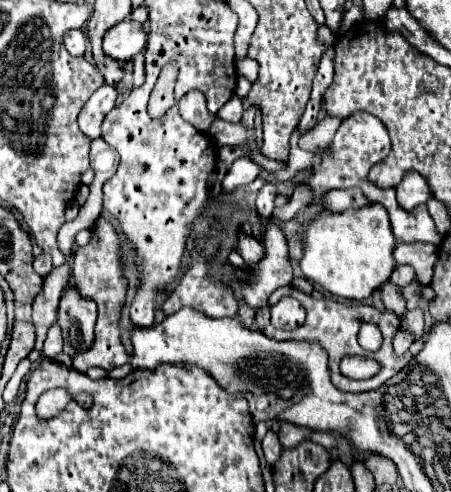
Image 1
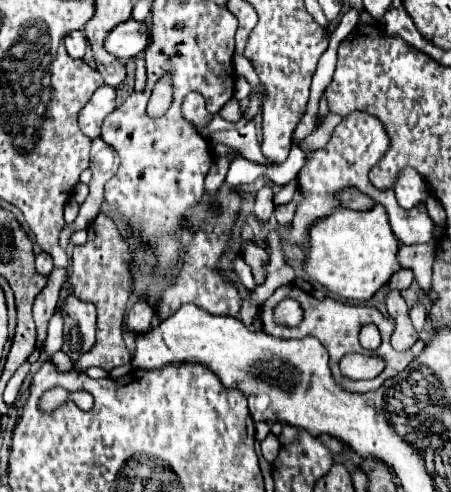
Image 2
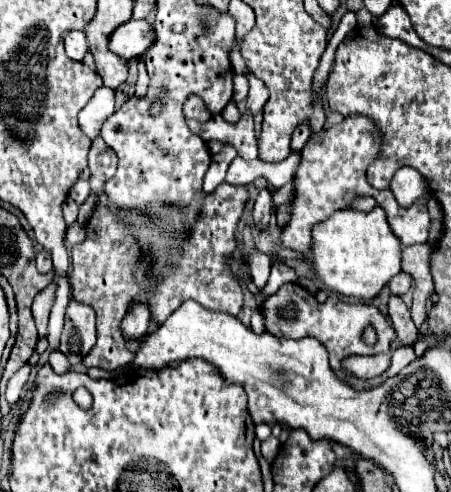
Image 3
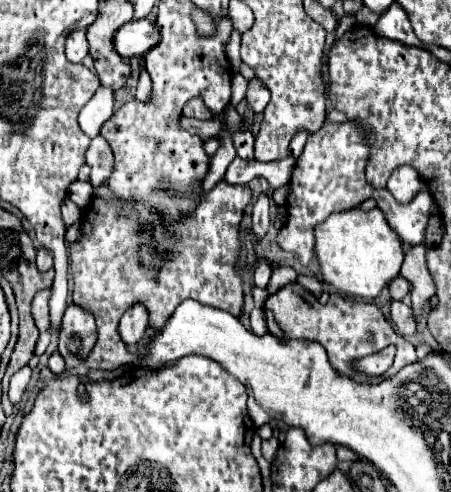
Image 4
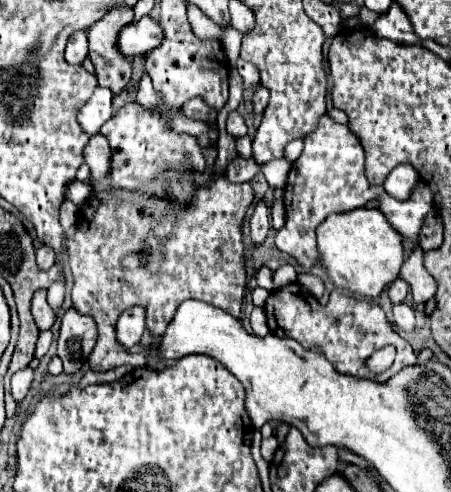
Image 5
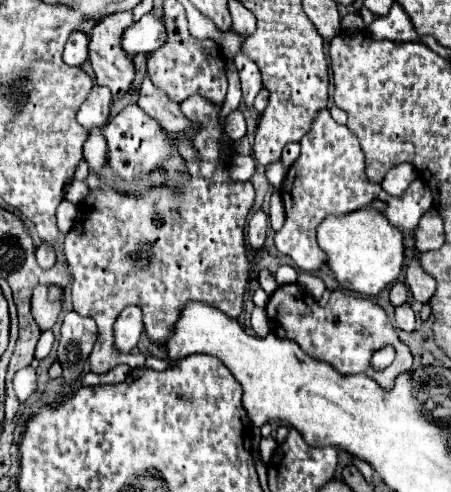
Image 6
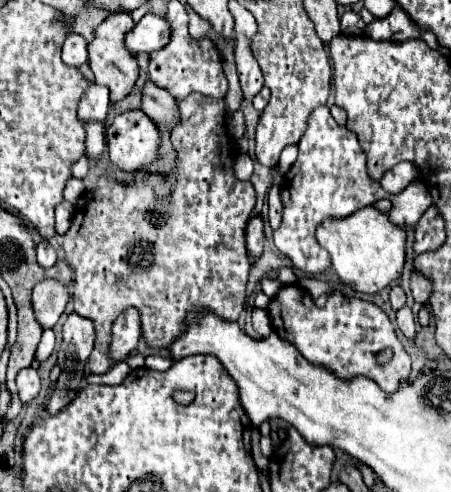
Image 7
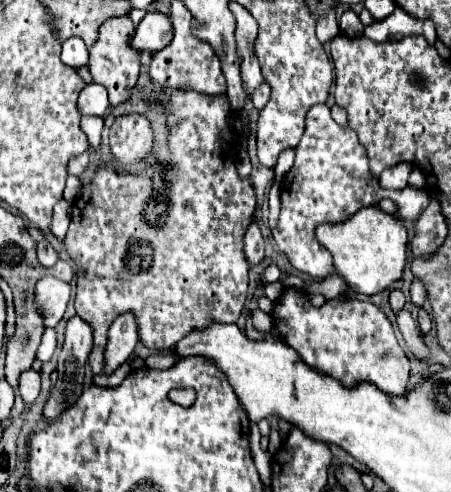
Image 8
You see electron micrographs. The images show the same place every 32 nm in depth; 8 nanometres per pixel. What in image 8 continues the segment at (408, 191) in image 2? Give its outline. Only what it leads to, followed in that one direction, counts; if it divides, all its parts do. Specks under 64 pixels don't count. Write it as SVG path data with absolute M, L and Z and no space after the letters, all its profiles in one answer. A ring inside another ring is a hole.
M400 162L392 168L386 168L380 176L378 182L382 188L394 188L402 190L408 186L408 176L410 176L410 162Z

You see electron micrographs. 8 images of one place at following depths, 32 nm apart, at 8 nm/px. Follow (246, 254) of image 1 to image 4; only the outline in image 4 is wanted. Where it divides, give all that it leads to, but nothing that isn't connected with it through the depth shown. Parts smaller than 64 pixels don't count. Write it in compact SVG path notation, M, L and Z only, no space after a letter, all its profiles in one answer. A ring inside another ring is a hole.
M258 260L254 266L254 284L260 288L266 288L270 282L270 274L272 274L270 264L266 260Z

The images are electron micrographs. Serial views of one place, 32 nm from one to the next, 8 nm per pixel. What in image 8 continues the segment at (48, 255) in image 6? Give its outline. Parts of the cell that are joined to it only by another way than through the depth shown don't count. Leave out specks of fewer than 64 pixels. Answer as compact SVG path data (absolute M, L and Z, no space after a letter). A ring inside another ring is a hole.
M40 240L38 242L38 260L42 266L54 266L58 262L58 252L54 250L54 246L48 240Z

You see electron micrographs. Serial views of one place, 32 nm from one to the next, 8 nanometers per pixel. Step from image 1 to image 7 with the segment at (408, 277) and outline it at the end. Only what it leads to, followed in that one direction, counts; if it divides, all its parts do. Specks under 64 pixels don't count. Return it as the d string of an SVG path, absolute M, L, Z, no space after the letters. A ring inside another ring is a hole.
M400 286L390 290L390 304L392 304L394 310L400 310L406 304L406 294L404 294L404 290Z

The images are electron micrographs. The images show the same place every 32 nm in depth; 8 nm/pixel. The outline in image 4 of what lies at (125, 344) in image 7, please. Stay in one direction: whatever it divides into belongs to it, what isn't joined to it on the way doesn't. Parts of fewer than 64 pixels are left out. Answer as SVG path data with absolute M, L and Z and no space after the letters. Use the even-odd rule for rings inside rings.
M140 304L128 308L118 322L118 334L126 346L140 342L146 328L148 328L148 310L142 308Z

